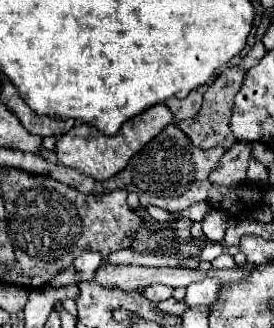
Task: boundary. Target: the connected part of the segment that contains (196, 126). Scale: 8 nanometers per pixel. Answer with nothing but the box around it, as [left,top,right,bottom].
[180,66,244,150]

